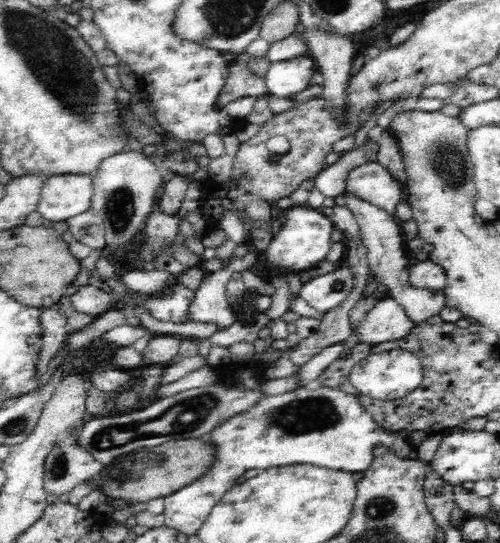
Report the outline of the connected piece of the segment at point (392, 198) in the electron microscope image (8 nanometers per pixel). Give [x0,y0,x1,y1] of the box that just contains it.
[346,161,408,216]

